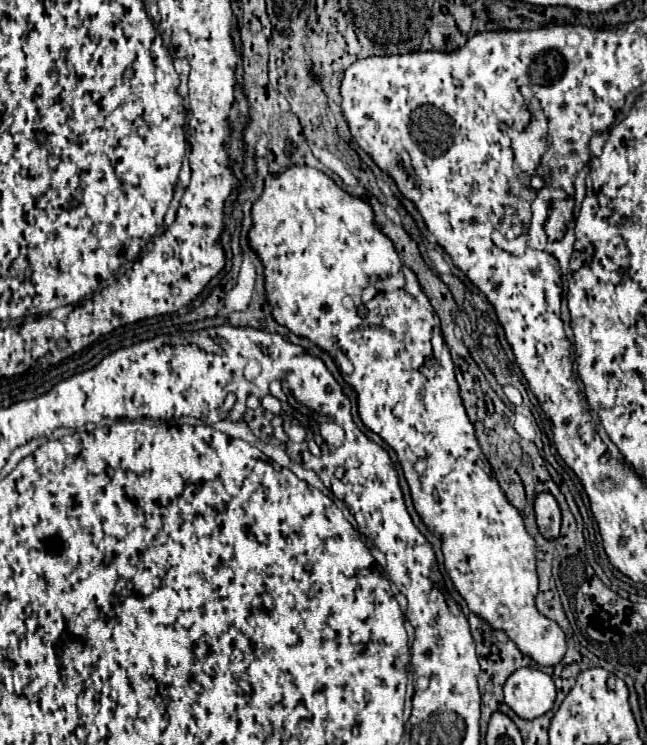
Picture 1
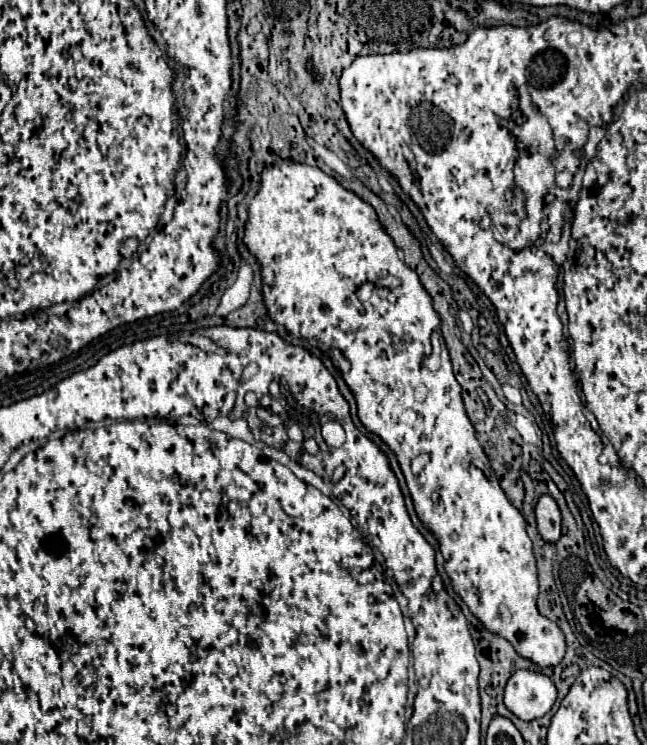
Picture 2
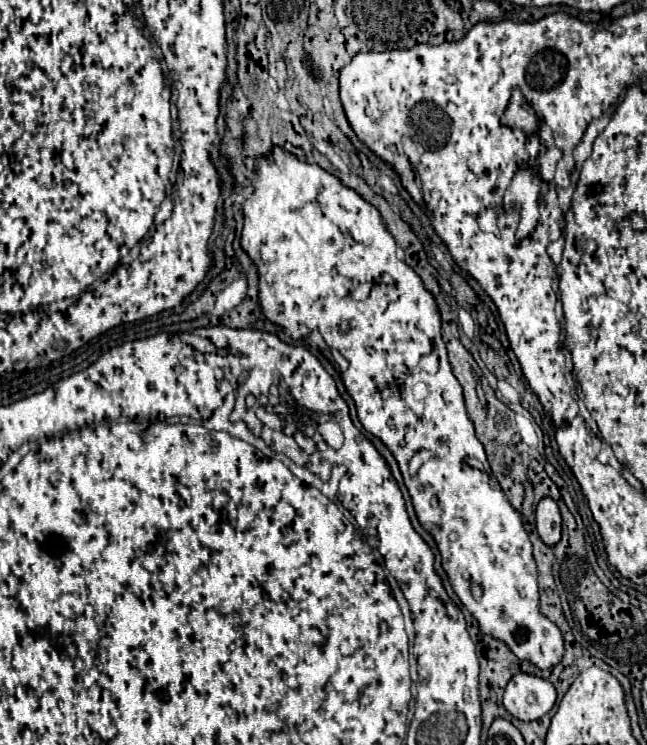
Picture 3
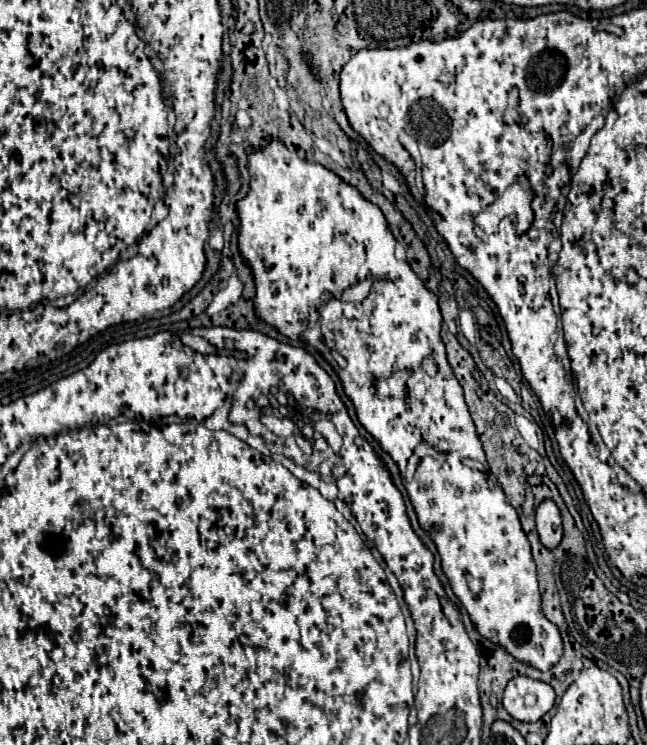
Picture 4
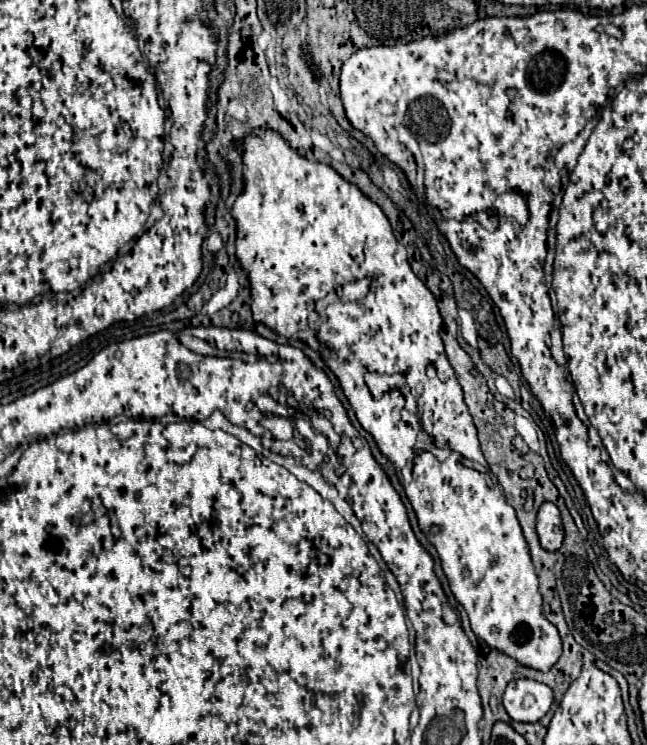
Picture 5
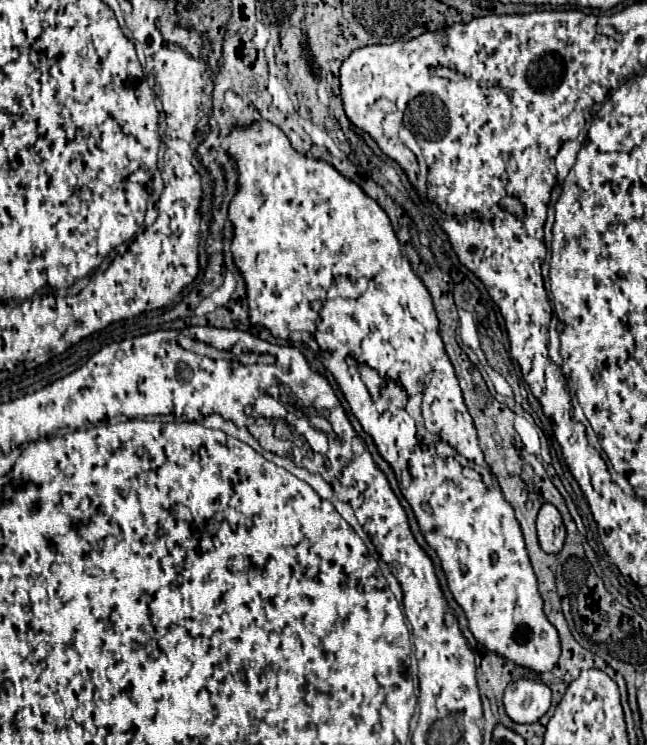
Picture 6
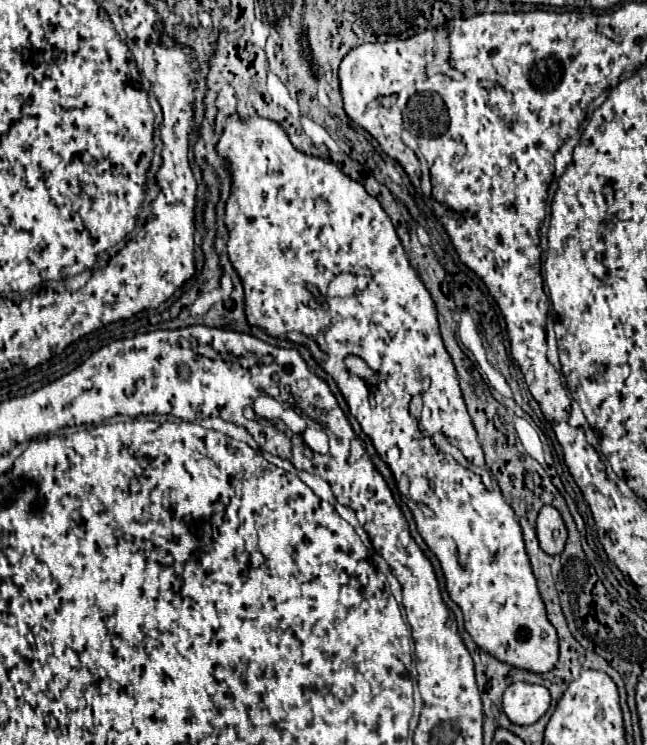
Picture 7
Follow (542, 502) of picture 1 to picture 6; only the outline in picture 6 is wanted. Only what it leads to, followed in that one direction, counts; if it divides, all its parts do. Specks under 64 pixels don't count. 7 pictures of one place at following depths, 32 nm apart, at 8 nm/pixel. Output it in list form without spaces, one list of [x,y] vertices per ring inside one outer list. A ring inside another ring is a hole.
[[[544,504],[540,508],[538,518],[536,518],[536,530],[538,530],[538,540],[544,552],[558,554],[562,550],[564,540],[566,540],[566,530],[556,506]]]

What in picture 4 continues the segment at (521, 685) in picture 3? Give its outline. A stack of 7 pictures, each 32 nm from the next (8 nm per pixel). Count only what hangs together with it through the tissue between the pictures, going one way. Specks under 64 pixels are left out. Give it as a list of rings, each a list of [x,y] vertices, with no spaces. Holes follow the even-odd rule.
[[[518,676],[512,678],[504,690],[506,712],[520,722],[536,722],[554,706],[552,686]]]

